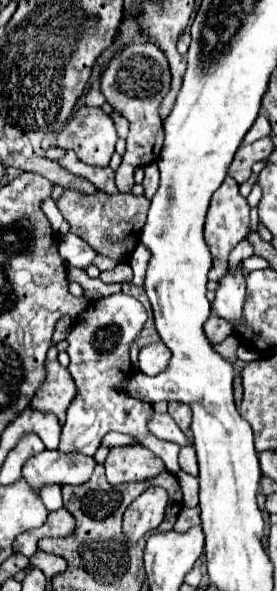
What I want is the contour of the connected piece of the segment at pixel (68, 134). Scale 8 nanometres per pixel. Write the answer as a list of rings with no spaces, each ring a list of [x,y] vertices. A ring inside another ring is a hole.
[[[83,106],[59,134],[57,146],[75,150],[77,158],[89,166],[107,166],[117,142],[113,120],[101,108]]]

